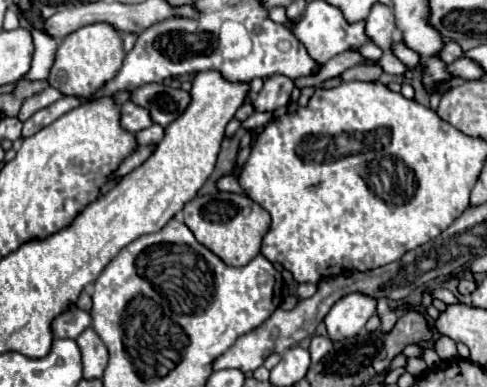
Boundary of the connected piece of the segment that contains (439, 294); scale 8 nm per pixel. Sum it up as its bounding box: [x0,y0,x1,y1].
[431,289,461,305]

